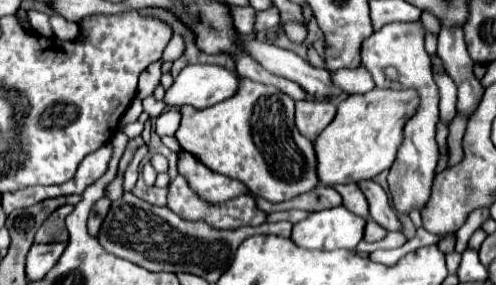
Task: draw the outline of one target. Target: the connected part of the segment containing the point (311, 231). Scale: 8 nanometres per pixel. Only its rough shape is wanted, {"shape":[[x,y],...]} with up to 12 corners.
{"shape":[[345,206],[313,212],[293,226],[307,250],[355,250],[365,218]]}

